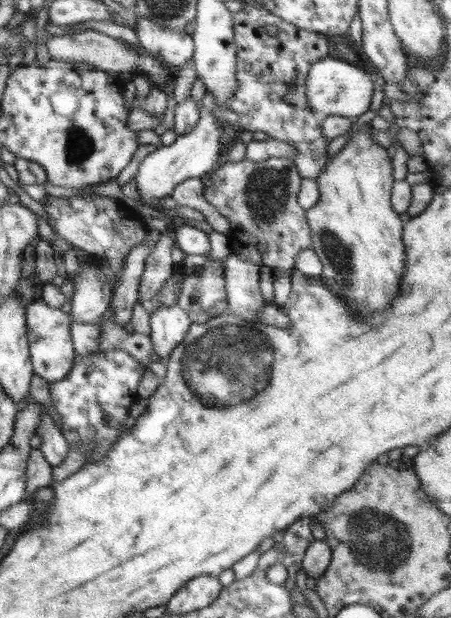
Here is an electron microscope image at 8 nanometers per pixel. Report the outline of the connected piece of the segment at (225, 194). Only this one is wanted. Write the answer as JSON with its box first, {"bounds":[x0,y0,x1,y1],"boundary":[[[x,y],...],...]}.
{"bounds":[204,157,312,268],"boundary":[[[280,157],[257,164],[222,162],[211,172],[211,183],[204,187],[204,196],[230,223],[229,255],[237,253],[259,268],[294,268],[295,257],[312,242],[306,210],[297,202],[302,179],[292,158]]]}

